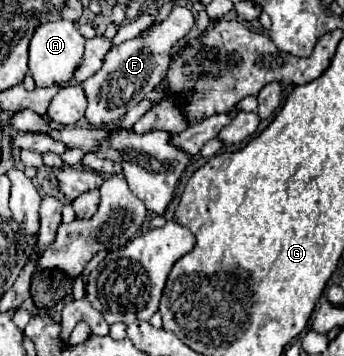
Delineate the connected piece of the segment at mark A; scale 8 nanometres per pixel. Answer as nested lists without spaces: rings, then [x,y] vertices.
[[[61,19],[61,21],[39,25],[29,43],[29,71],[35,79],[35,85],[49,87],[53,83],[69,81],[73,75],[73,69],[79,65],[83,57],[83,45],[85,45],[85,39],[77,33],[77,25],[71,21]]]

